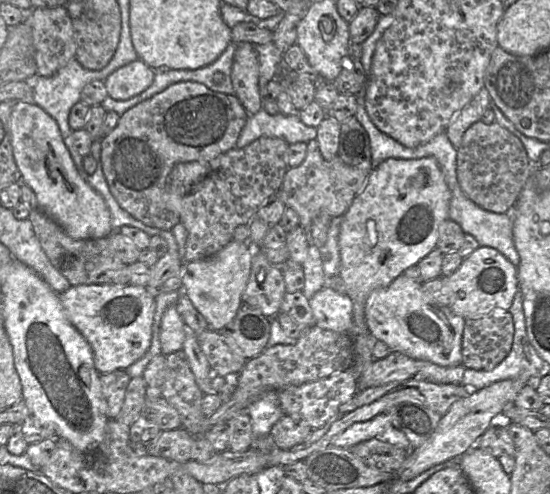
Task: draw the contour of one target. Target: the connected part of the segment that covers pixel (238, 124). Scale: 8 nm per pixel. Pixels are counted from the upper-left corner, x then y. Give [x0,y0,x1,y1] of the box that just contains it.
[101,81,248,230]

